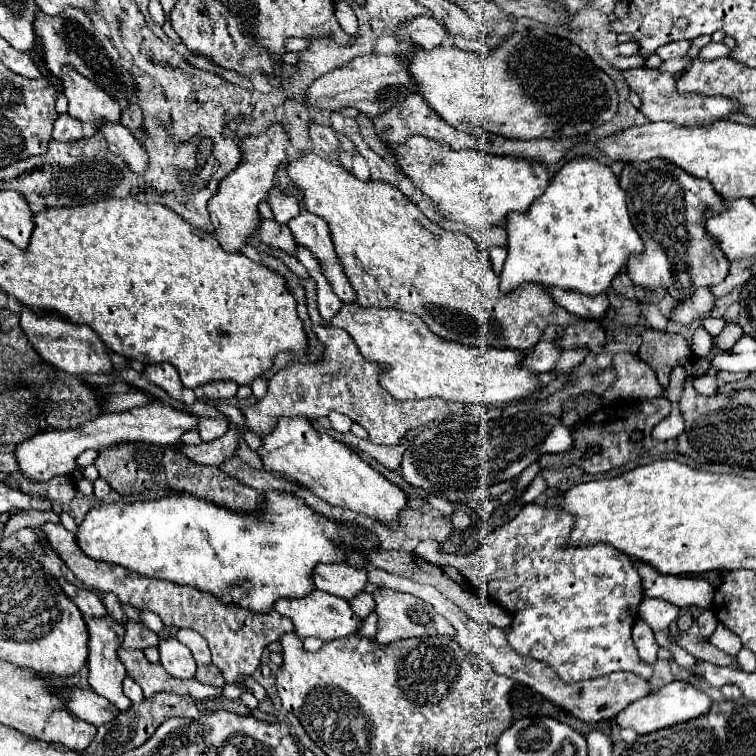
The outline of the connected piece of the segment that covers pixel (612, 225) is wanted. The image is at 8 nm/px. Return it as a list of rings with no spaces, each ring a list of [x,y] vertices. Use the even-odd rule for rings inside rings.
[[[577,157],[577,159],[571,159],[567,161],[561,171],[551,179],[551,185],[547,187],[547,191],[535,199],[535,203],[531,205],[529,213],[513,213],[509,215],[507,223],[505,223],[505,229],[509,233],[507,237],[507,261],[503,265],[503,271],[501,271],[501,291],[503,293],[511,293],[515,291],[521,283],[535,283],[535,285],[545,285],[545,287],[561,287],[561,289],[567,289],[567,291],[579,291],[583,295],[601,295],[607,291],[607,287],[611,285],[611,281],[617,277],[617,273],[627,265],[629,257],[631,255],[641,255],[645,251],[645,243],[643,239],[639,237],[639,233],[635,231],[631,219],[629,219],[629,211],[627,211],[627,197],[625,197],[625,191],[619,187],[619,181],[617,177],[613,175],[613,171],[603,165],[603,163],[597,163],[595,159],[587,159],[587,157]]]

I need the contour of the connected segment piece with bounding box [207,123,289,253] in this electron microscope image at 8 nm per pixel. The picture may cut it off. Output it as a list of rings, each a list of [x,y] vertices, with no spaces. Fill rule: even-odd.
[[[277,123],[275,127],[267,129],[265,133],[257,137],[247,137],[241,141],[245,161],[219,183],[219,191],[209,201],[209,207],[207,207],[211,213],[211,223],[215,227],[217,241],[227,253],[241,253],[247,239],[253,233],[257,233],[259,223],[261,223],[257,205],[267,197],[269,189],[273,187],[275,169],[279,169],[281,163],[285,161],[287,143],[289,143],[289,137],[285,135],[281,123]]]

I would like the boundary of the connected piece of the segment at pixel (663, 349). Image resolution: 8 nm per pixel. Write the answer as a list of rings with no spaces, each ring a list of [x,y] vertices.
[[[643,329],[641,337],[643,337],[643,345],[639,357],[645,363],[649,363],[651,369],[657,373],[661,387],[667,387],[671,369],[675,365],[687,365],[689,361],[687,357],[693,357],[685,337],[655,329]]]

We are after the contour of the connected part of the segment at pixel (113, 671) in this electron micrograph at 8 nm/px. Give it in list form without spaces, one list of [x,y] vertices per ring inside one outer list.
[[[99,617],[99,619],[89,619],[87,621],[89,627],[89,657],[87,657],[87,665],[89,665],[89,685],[95,693],[103,695],[105,699],[109,699],[115,707],[119,707],[121,711],[129,709],[133,703],[123,695],[121,691],[121,683],[127,677],[123,663],[117,657],[117,649],[121,647],[121,641],[125,637],[125,625],[113,621],[111,617]]]

